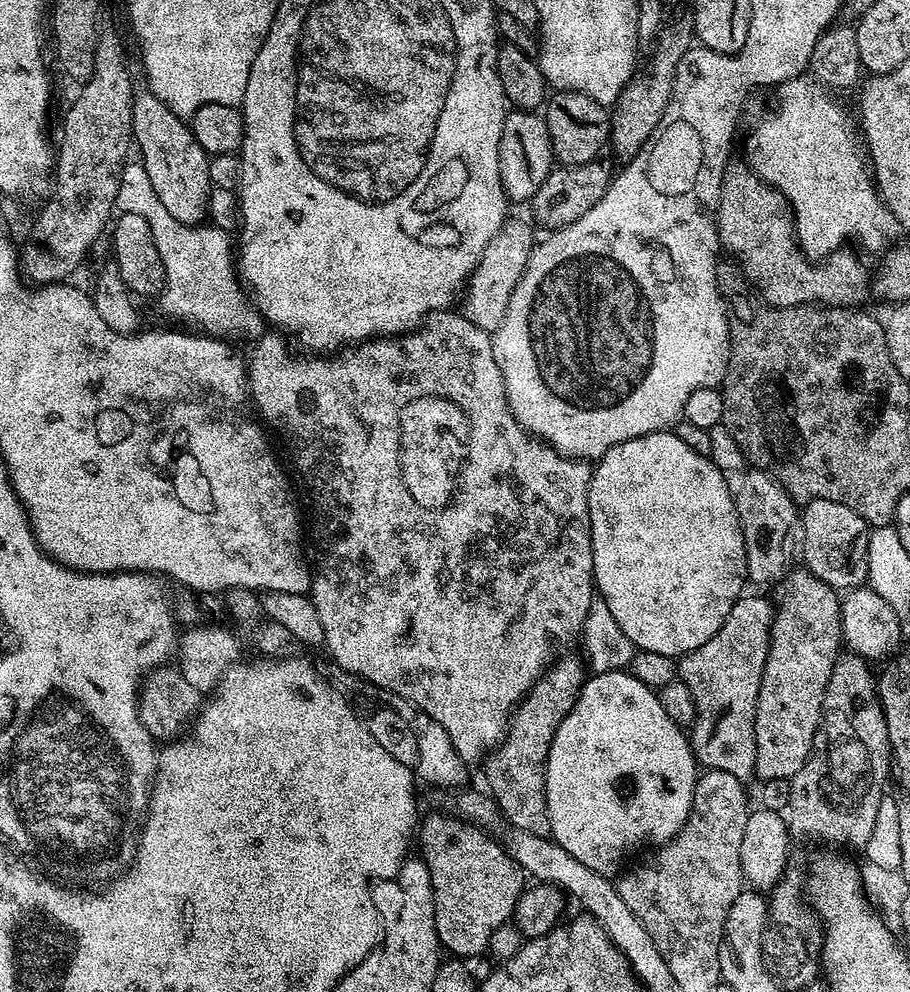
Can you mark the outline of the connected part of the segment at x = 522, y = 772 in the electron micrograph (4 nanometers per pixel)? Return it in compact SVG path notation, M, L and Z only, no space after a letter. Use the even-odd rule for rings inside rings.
M538 686L536 698L525 697L516 705L512 719L508 721L508 731L495 749L483 761L484 776L488 779L487 791L495 801L499 815L508 819L511 827L526 830L526 834L548 836L550 822L546 810L546 766L550 746L558 726L570 714L566 710L568 698L554 698L554 686Z

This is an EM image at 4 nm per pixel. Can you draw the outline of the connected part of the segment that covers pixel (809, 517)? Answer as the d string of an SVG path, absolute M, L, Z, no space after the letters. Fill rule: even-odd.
M811 500L810 503L803 505L802 515L798 520L798 536L802 541L802 552L804 548L804 560L802 560L803 567L808 571L813 572L814 575L830 585L830 587L837 590L851 590L861 587L867 581L868 578L868 533L870 531L869 525L864 523L862 517L858 514L854 514L854 510L850 510L850 506L842 506L838 502L826 502L825 500Z

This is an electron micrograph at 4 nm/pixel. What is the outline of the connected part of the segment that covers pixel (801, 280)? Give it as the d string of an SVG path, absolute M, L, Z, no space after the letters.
M729 163L724 170L724 181L720 187L720 204L716 208L716 231L720 234L723 251L739 264L741 273L745 277L748 275L752 279L751 287L755 289L760 299L774 308L819 304L829 308L855 309L863 305L860 303L868 292L868 272L864 269L863 262L854 253L848 252L849 250L832 252L819 266L809 260L797 245L796 226L788 199L778 189L770 187L765 180L761 180L747 163L739 163Z

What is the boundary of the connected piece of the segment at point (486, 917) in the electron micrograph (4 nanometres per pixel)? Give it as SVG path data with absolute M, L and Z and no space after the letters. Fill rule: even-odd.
M456 814L451 816L428 816L419 821L419 855L430 870L430 882L434 890L434 910L436 911L436 933L441 949L456 958L480 958L489 951L491 935L499 927L513 919L516 903L526 889L525 873L512 861L499 839L491 840L483 827L477 826Z

